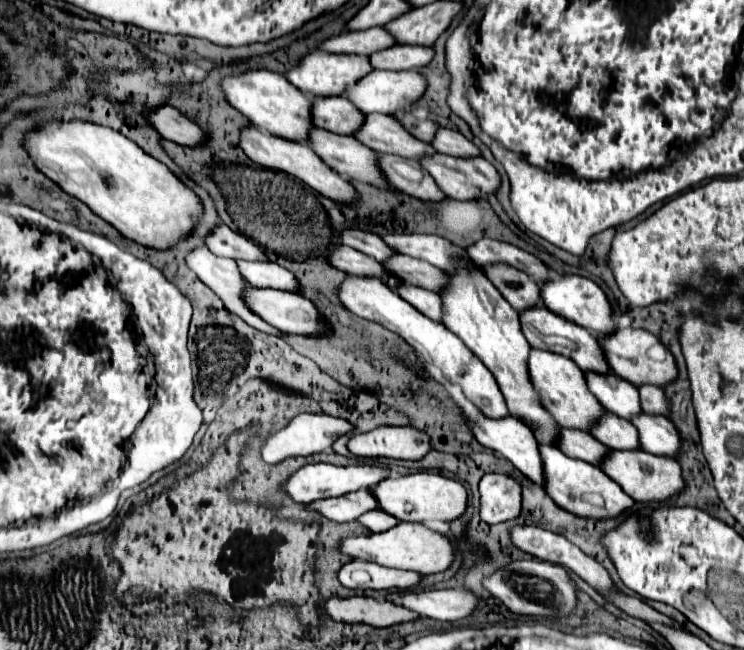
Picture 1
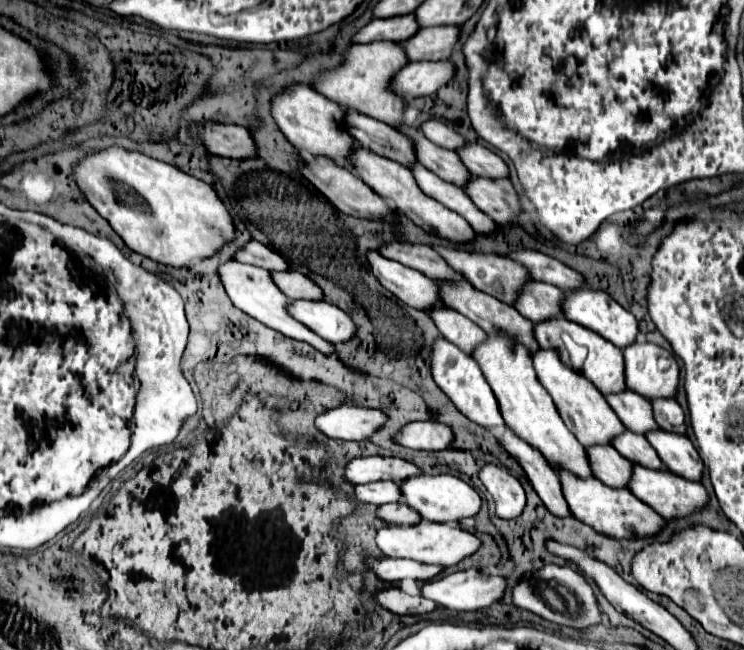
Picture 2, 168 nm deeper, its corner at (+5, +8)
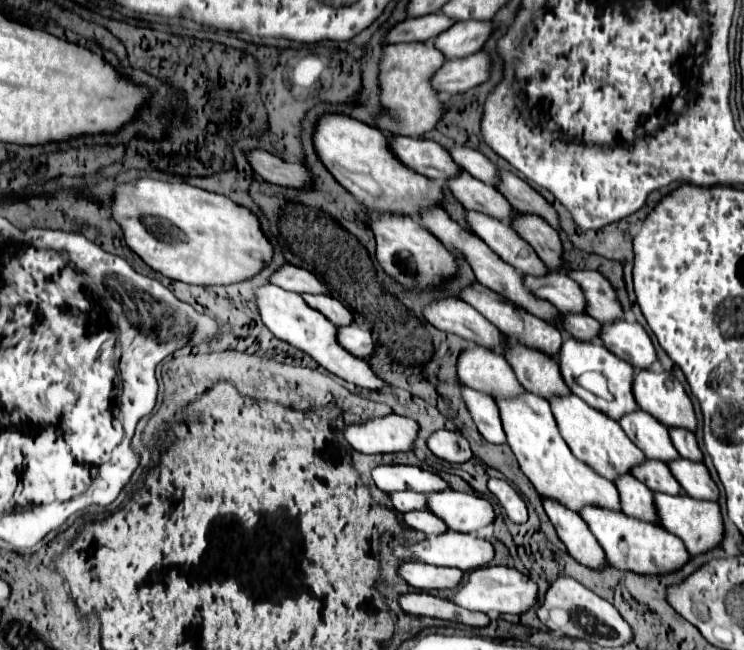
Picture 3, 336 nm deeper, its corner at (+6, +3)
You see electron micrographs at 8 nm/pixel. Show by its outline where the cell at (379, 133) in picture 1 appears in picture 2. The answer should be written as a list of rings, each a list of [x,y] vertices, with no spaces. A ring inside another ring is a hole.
[[[401,126],[399,132],[407,134],[413,140],[415,150],[417,150],[417,160],[421,164],[425,164],[425,168],[429,168],[431,172],[437,172],[437,176],[441,176],[443,180],[449,180],[451,184],[461,186],[461,184],[465,184],[465,180],[469,180],[469,176],[473,176],[461,164],[461,158],[457,156],[457,152],[435,146],[433,142],[429,142],[425,136],[421,136],[411,126]]]

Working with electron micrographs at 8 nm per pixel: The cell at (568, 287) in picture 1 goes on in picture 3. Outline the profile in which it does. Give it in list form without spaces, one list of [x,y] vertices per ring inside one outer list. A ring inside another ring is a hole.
[[[618,319],[602,325],[600,339],[616,357],[628,361],[634,369],[650,367],[656,361],[654,345],[640,323]]]

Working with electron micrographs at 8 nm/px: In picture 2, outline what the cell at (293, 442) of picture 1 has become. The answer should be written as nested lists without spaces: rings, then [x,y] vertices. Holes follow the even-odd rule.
[[[343,404],[317,416],[315,426],[329,438],[363,442],[369,440],[379,428],[383,428],[387,418],[389,416],[385,416],[385,412],[379,410]]]

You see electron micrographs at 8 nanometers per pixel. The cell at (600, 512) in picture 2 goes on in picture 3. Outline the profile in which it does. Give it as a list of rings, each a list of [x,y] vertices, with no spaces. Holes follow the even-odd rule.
[[[586,505],[580,509],[580,517],[586,521],[588,529],[600,543],[600,547],[606,553],[606,559],[612,561],[618,569],[632,569],[634,573],[670,573],[678,567],[682,567],[688,559],[690,553],[686,551],[682,539],[676,535],[668,533],[664,527],[630,517],[622,511],[612,511],[604,509],[600,505]]]

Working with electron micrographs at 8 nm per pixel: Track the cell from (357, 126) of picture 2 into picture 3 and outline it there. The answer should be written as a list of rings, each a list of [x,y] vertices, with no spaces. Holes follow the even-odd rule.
[[[396,135],[388,139],[388,147],[400,163],[428,179],[438,179],[444,183],[448,177],[452,177],[452,173],[456,173],[456,169],[460,169],[452,157],[448,157],[444,147],[428,139]]]

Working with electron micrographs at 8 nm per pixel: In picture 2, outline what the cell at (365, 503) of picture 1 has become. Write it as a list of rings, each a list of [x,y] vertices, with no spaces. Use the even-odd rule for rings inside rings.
[[[371,482],[371,484],[357,484],[355,496],[359,502],[371,502],[371,504],[389,504],[389,502],[401,502],[401,484],[397,482]]]

